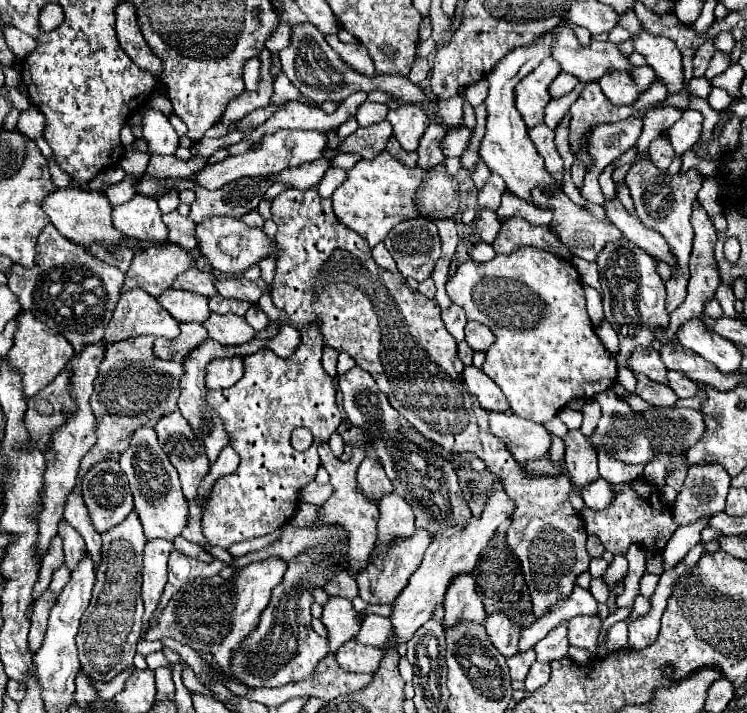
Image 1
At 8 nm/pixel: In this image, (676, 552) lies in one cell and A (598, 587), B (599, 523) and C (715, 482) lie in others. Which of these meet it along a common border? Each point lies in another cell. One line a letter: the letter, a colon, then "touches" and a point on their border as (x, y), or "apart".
A: apart
B: touches (668, 539)
C: touches (692, 522)

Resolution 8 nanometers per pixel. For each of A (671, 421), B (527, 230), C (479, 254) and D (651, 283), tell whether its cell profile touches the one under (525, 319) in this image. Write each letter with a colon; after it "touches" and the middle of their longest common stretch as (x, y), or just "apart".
A: touches (600, 393)
B: touches (538, 248)
C: touches (484, 261)
D: touches (616, 362)

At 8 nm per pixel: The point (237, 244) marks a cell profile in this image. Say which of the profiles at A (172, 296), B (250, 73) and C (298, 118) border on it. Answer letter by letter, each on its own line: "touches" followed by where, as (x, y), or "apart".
A: apart
B: apart
C: apart

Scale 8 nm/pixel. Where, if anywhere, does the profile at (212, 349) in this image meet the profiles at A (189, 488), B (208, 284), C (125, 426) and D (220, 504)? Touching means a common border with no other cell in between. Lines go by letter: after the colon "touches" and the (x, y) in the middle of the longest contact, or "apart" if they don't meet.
A: touches (186, 420)
B: apart
C: touches (179, 387)
D: touches (218, 417)

